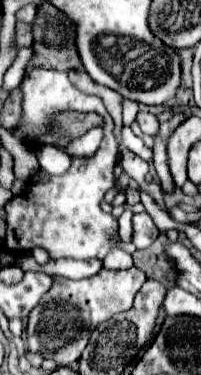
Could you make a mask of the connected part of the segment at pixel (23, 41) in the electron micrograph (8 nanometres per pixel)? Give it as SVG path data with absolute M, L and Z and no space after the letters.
M16 23L16 45L18 47L26 47L32 45L32 25L30 23Z

